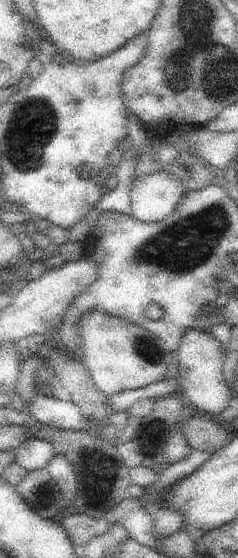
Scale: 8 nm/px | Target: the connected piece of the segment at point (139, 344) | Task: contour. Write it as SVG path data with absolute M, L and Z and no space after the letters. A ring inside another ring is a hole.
M91 310L84 314L79 329L84 353L83 363L89 370L93 383L109 399L126 389L139 389L160 382L174 365L174 353L169 351L161 338L141 326L130 324L122 317Z

